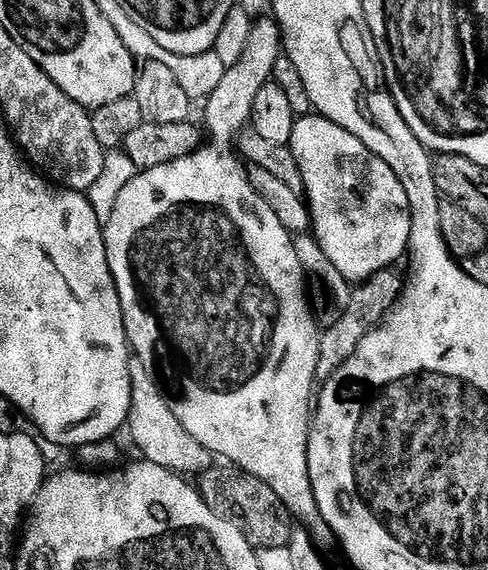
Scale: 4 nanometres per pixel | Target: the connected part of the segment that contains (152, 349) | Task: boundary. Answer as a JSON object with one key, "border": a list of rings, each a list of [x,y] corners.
{"border":[[[264,16],[259,20],[253,21],[252,31],[250,32],[250,40],[246,40],[246,52],[242,52],[242,60],[238,60],[238,64],[227,67],[222,76],[222,80],[218,84],[218,88],[214,88],[212,95],[206,100],[207,105],[220,106],[220,127],[216,130],[216,138],[224,147],[219,150],[216,146],[201,145],[199,149],[193,151],[188,156],[182,156],[178,160],[174,160],[170,164],[158,164],[158,168],[150,168],[149,170],[142,170],[136,173],[134,180],[130,180],[130,184],[126,184],[125,190],[118,195],[118,204],[114,204],[114,212],[110,215],[110,220],[103,223],[104,227],[104,243],[106,244],[106,256],[110,264],[110,272],[114,276],[114,284],[118,288],[118,296],[122,304],[122,312],[124,313],[124,327],[128,333],[128,345],[131,353],[135,357],[140,358],[145,364],[146,368],[152,372],[156,381],[160,383],[160,389],[164,391],[164,398],[170,404],[170,412],[174,412],[174,416],[178,416],[178,424],[182,424],[182,428],[186,428],[186,432],[190,432],[190,436],[194,436],[194,440],[198,440],[198,444],[202,444],[208,451],[210,451],[217,459],[223,460],[225,463],[231,464],[239,469],[245,470],[247,474],[258,476],[258,480],[262,480],[266,484],[270,484],[270,488],[274,488],[274,492],[282,500],[282,504],[288,509],[289,515],[297,523],[305,522],[305,527],[311,528],[313,531],[325,529],[324,517],[320,515],[318,508],[318,500],[314,500],[314,492],[310,484],[310,476],[308,475],[308,436],[310,433],[310,415],[314,410],[314,386],[317,383],[316,368],[318,366],[319,356],[319,342],[322,333],[321,327],[318,325],[317,315],[312,314],[312,306],[308,303],[308,290],[304,287],[304,278],[306,279],[306,271],[304,265],[298,260],[298,252],[296,251],[296,243],[293,235],[289,234],[288,230],[282,224],[282,220],[278,220],[278,216],[274,216],[274,208],[270,208],[270,204],[266,200],[262,200],[262,196],[258,196],[258,192],[252,186],[252,179],[249,171],[246,169],[245,163],[234,153],[228,145],[233,145],[234,139],[249,125],[252,116],[252,105],[254,104],[254,96],[258,96],[258,91],[272,78],[274,72],[274,64],[282,57],[282,39],[280,36],[280,28],[276,25],[271,17]]]}

